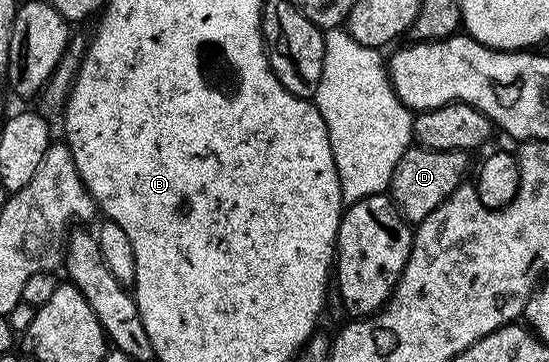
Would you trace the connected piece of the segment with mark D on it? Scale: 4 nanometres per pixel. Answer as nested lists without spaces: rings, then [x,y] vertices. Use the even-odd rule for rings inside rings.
[[[418,144],[407,147],[403,159],[391,177],[389,193],[391,199],[403,217],[412,224],[418,224],[441,205],[451,193],[464,181],[467,174],[468,151],[465,150],[430,150]]]

